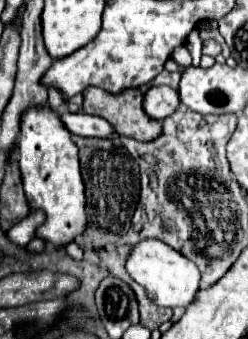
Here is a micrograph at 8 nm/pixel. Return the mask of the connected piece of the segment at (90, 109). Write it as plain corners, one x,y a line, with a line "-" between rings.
88,86
82,96
82,110
108,120
120,136
130,136
146,142
154,140
162,132
160,122
152,120
142,110
144,94
140,92
140,88
122,90
120,94
108,94
106,90

